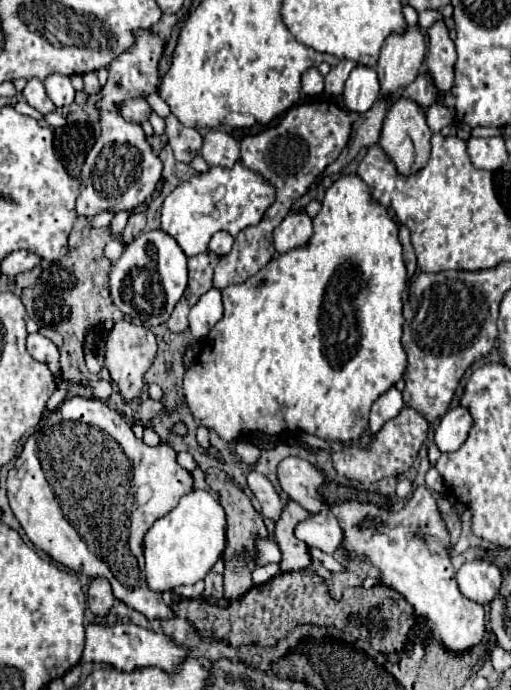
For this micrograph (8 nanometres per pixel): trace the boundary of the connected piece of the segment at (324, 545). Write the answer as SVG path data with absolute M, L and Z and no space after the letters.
M317 513L295 525L295 537L309 547L333 555L343 541L343 531L331 513Z

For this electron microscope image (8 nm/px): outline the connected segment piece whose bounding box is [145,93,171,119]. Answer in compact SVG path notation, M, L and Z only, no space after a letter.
M149 93L149 95L145 95L145 101L151 105L151 109L159 115L159 117L167 117L171 111L169 111L169 107L167 107L167 103L157 95L157 93Z

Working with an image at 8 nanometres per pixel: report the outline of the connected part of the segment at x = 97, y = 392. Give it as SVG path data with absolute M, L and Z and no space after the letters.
M97 379L97 381L87 381L83 383L87 389L91 389L91 397L95 399L101 399L101 401L107 401L109 395L111 395L111 383L109 381L103 381L103 379Z

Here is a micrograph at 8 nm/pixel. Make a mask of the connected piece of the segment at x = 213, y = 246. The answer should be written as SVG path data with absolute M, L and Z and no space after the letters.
M219 231L219 233L215 233L211 237L207 251L215 253L217 257L225 257L225 253L229 253L231 245L233 245L233 237L229 233L225 233L225 231Z

